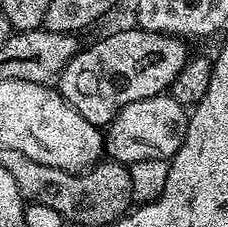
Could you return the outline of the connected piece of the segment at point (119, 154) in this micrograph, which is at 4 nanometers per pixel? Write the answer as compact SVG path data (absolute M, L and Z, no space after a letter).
M171 95L148 97L135 103L127 103L127 107L120 109L104 130L105 153L112 160L127 166L143 159L172 159L183 143L186 124L186 106L180 105Z

